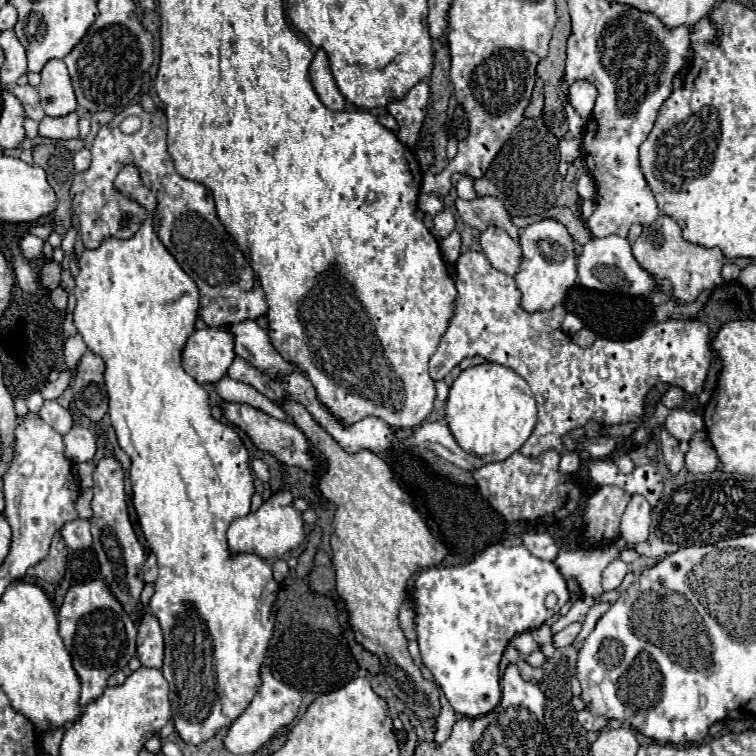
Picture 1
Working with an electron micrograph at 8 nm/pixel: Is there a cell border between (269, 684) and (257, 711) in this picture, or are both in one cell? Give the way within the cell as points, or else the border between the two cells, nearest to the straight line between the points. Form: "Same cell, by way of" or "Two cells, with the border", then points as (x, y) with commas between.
Same cell, by way of (268, 697)

